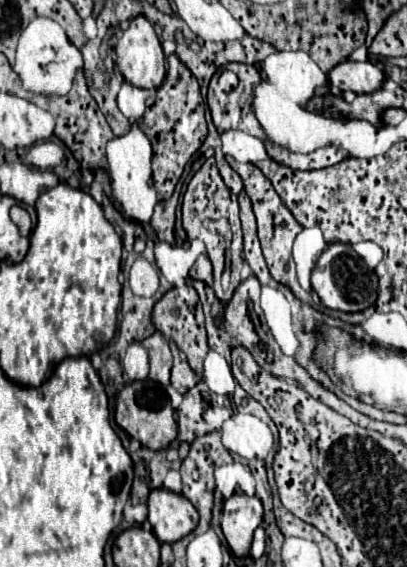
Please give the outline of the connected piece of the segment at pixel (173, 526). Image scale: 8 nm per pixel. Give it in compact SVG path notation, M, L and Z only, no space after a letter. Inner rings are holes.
M154 488L148 496L148 522L160 542L176 542L190 534L198 526L198 512L188 498L166 488Z

